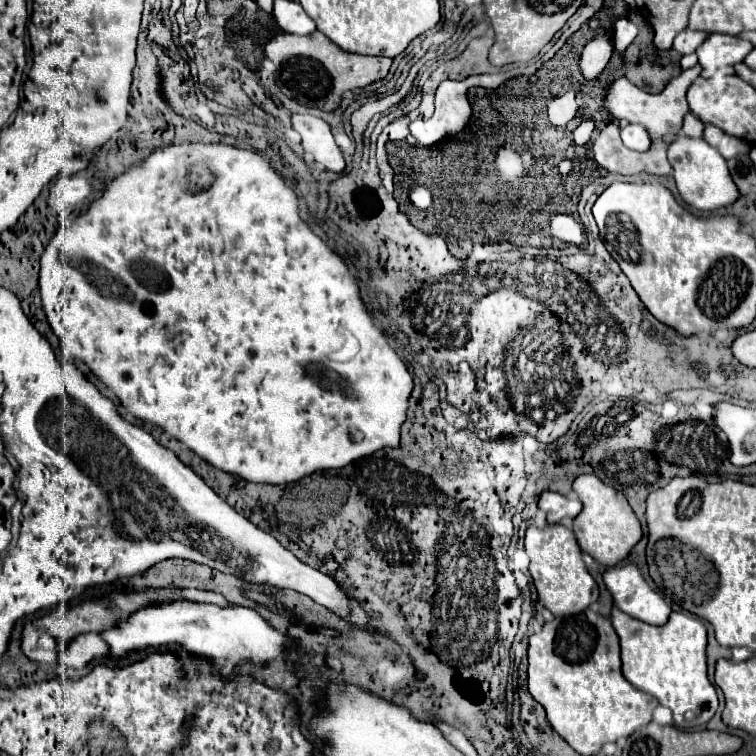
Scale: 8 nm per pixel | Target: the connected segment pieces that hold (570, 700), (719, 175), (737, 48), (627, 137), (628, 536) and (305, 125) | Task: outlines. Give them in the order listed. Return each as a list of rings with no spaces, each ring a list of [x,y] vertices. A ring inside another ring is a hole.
[[[586,609],[574,617],[554,617],[550,623],[544,623],[540,633],[530,635],[528,661],[528,689],[532,697],[544,705],[554,731],[580,755],[594,755],[604,743],[628,737],[636,729],[648,725],[652,711],[658,705],[652,695],[636,689],[624,679],[618,635],[610,619],[594,613],[592,609]]]
[[[678,135],[676,141],[668,147],[668,159],[674,169],[674,179],[680,191],[680,197],[698,211],[716,211],[728,207],[740,199],[740,191],[730,177],[726,167],[726,159],[718,153],[716,147],[708,145],[704,139],[692,139],[686,135]]]
[[[714,33],[704,41],[704,45],[700,45],[696,55],[704,69],[716,71],[724,65],[742,63],[750,51],[752,51],[750,41],[744,41],[732,35],[724,35],[724,33]]]
[[[628,123],[622,127],[622,141],[626,147],[634,151],[646,151],[650,147],[648,131],[642,125],[634,125],[634,123]]]
[[[578,475],[572,483],[572,489],[576,491],[578,499],[584,505],[580,515],[574,519],[574,535],[578,539],[580,549],[592,555],[600,565],[606,567],[618,565],[642,539],[640,521],[630,509],[626,497],[620,491],[604,485],[596,475]]]
[[[292,115],[292,127],[302,135],[302,147],[316,163],[322,163],[328,171],[342,173],[346,163],[340,147],[334,141],[330,125],[312,115]]]

